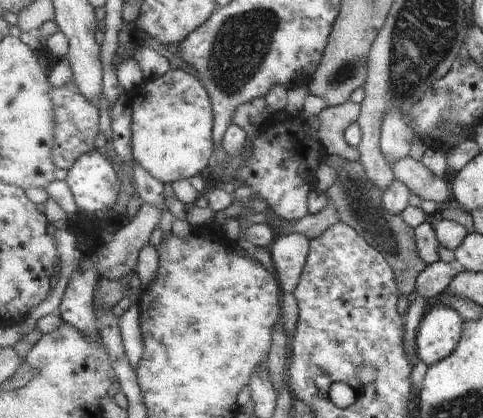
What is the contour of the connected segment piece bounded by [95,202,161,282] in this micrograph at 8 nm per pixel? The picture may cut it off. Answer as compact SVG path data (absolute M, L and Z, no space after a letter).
M143 202L139 214L115 234L115 240L105 244L95 260L99 262L101 276L121 281L133 274L139 252L149 244L153 230L161 222L161 210L155 204Z

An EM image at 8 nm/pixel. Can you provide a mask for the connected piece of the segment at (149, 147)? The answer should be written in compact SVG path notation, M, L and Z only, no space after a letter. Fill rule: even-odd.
M181 69L168 70L158 79L147 79L128 92L132 96L133 152L135 160L162 183L176 183L191 176L201 175L212 165L214 153L214 112L212 100L204 84L194 75Z

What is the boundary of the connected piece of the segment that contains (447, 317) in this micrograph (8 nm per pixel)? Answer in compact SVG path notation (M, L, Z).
M451 307L427 308L416 333L416 352L423 368L453 354L464 334L464 317Z

